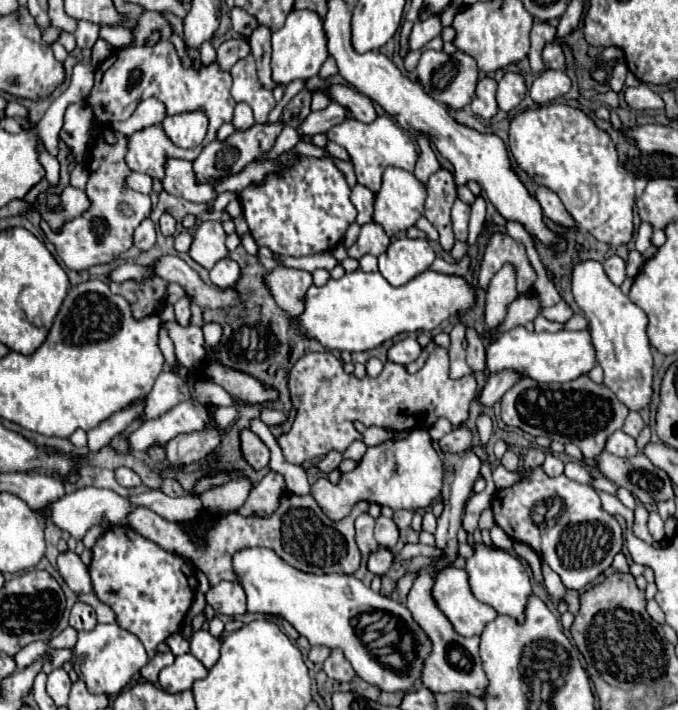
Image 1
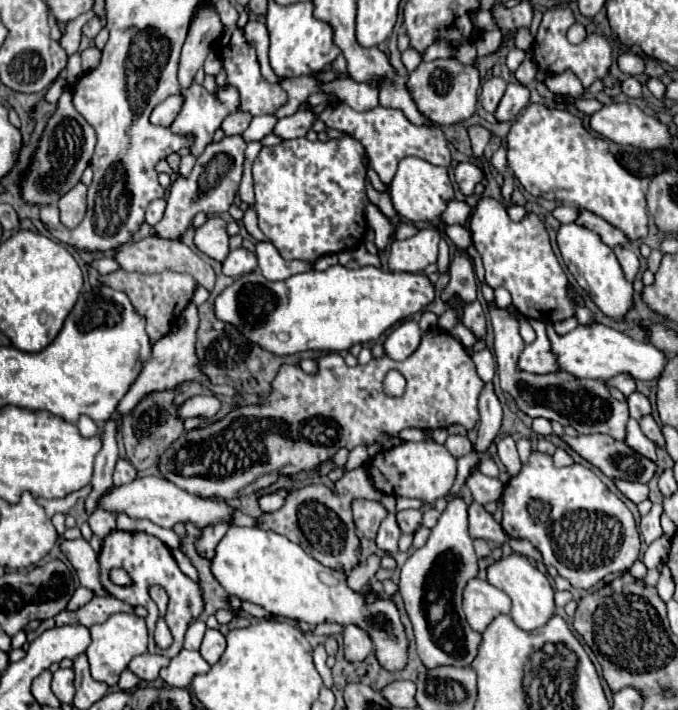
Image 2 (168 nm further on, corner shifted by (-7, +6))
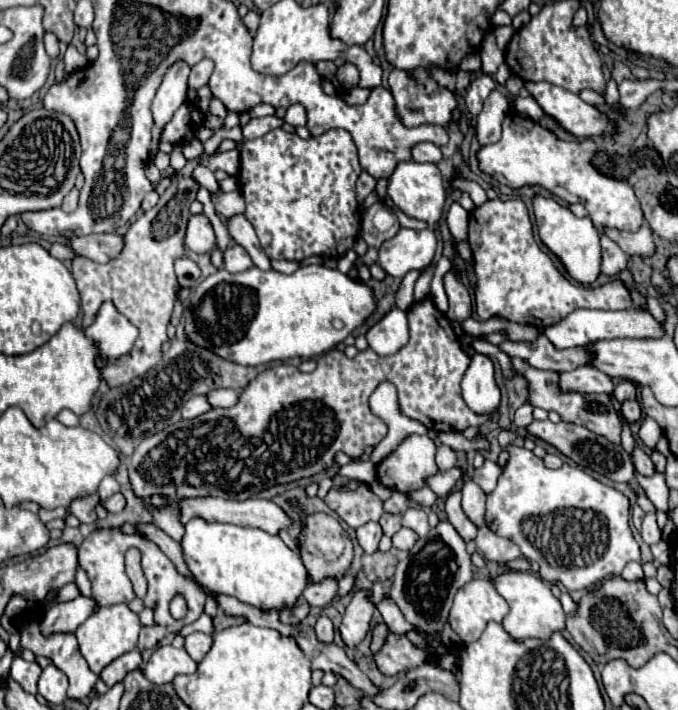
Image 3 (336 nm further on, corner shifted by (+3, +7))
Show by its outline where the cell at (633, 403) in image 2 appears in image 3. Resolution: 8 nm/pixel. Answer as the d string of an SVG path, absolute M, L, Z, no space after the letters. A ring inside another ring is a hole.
M620 381L616 387L614 387L614 397L622 403L626 399L636 399L636 385L632 381Z

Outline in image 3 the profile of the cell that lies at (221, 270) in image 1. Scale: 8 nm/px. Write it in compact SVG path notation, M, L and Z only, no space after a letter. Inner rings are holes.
M234 245L234 247L228 247L224 253L224 267L230 273L240 273L240 271L246 271L252 267L252 259L244 247Z

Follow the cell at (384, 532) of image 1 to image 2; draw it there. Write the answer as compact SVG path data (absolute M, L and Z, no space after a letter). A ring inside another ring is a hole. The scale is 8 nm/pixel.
M388 514L382 524L380 524L380 530L378 530L378 536L376 536L376 544L380 550L388 552L388 554L396 554L398 552L398 538L400 538L400 526L396 522L396 514Z

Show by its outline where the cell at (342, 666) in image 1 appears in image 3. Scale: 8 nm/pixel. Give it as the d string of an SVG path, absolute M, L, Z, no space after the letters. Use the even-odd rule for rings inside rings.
M358 589L350 605L346 607L346 613L340 625L342 639L348 647L358 645L366 637L366 633L370 631L370 619L374 609L376 609L376 603L372 601L372 593L368 589Z

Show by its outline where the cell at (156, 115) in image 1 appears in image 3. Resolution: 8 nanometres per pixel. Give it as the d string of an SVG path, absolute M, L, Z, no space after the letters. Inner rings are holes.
M176 63L164 75L164 81L158 87L158 93L152 101L152 115L154 115L154 125L156 127L164 129L164 125L172 119L176 109L182 103L186 103L188 73L190 73L190 67L186 63Z

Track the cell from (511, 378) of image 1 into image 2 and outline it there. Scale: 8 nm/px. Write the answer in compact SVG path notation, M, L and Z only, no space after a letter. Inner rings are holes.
M528 320L532 328L536 330L536 340L532 344L526 344L518 358L518 370L532 372L532 374L548 374L556 372L558 366L554 366L554 354L550 354L550 342L546 338L546 324L542 320Z

